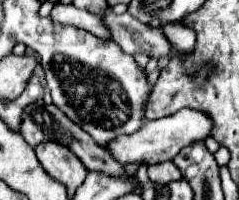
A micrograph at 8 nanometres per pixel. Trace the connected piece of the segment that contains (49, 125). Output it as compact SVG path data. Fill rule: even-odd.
M42 99L36 101L36 103L30 103L30 105L26 107L26 111L24 111L24 115L22 115L20 133L22 133L22 137L24 137L32 147L38 145L38 141L44 141L44 139L56 139L56 141L68 145L68 147L76 153L76 157L86 165L86 169L100 171L100 173L106 173L106 175L126 175L126 173L122 171L122 165L120 165L118 161L114 163L114 159L112 159L106 151L102 151L102 147L98 147L98 143L96 143L86 131L82 131L76 123L72 123L58 107L46 105Z

